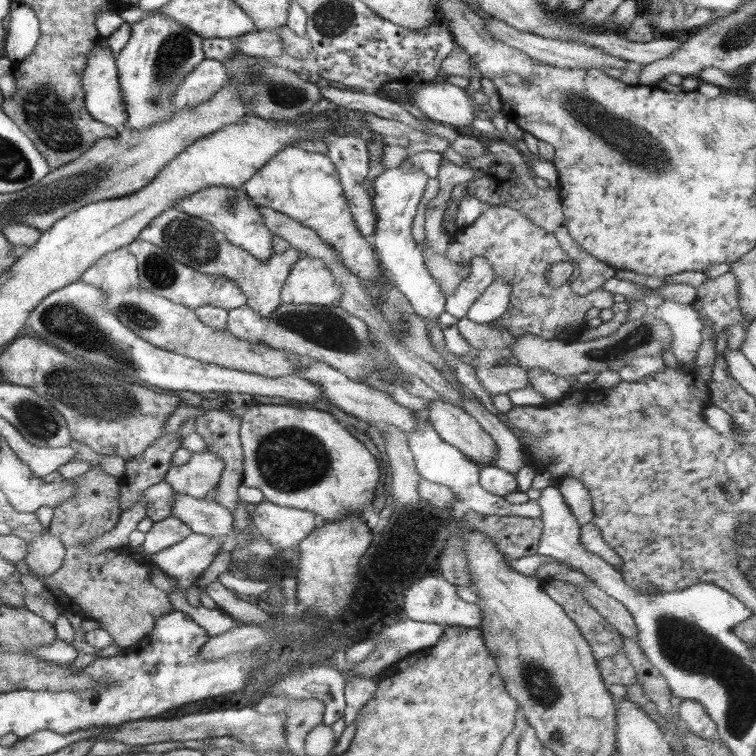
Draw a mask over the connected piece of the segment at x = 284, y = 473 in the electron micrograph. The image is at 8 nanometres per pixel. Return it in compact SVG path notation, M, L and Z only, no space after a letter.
M254 403L241 417L239 437L244 459L243 483L252 489L260 489L265 500L278 506L313 512L326 521L345 518L347 512L361 515L364 506L374 500L374 490L380 478L376 458L328 412Z

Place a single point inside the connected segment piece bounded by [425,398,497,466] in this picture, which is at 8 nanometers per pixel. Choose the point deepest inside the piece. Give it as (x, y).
(455, 426)

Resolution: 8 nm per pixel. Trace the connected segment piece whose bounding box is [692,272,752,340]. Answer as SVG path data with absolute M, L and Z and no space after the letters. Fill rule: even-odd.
M732 273L707 279L695 289L697 295L692 304L694 310L700 319L705 316L712 323L717 340L727 326L747 326L752 322L743 316L737 295L737 280Z

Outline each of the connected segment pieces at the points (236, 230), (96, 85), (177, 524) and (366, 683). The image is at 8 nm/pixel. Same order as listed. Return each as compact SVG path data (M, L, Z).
M207 187L194 194L188 194L188 197L178 201L172 208L208 222L214 230L224 234L232 244L241 246L254 259L266 262L274 252L272 248L273 234L264 225L264 217L258 212L260 206L252 203L252 199L244 191L232 187Z
M96 42L87 56L83 75L81 78L84 89L84 104L88 114L120 131L127 121L125 104L121 96L120 83L118 82L118 69L112 51L108 47L103 47L102 43Z
M168 516L160 522L151 522L145 529L143 548L148 554L155 555L163 548L179 543L192 533L191 528L175 516Z
M344 671L341 674L345 678L346 708L343 717L345 717L345 724L348 726L356 720L360 709L374 697L378 683L368 678L346 676Z

